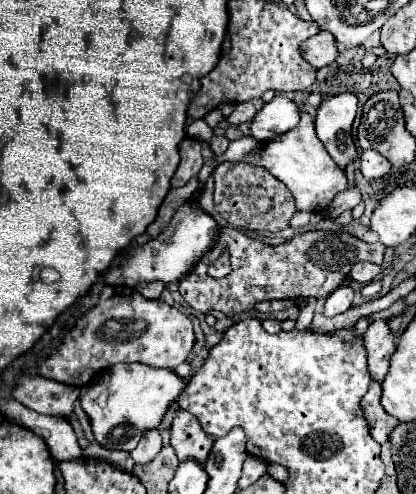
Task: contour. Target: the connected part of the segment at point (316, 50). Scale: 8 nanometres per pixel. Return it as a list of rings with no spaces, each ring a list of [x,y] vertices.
[[[320,31],[320,33],[316,33],[314,37],[306,39],[306,41],[300,45],[300,51],[302,51],[302,57],[304,57],[314,69],[320,69],[320,67],[330,65],[330,63],[336,59],[336,55],[338,55],[336,41],[332,39],[332,33],[326,33],[326,31]]]

